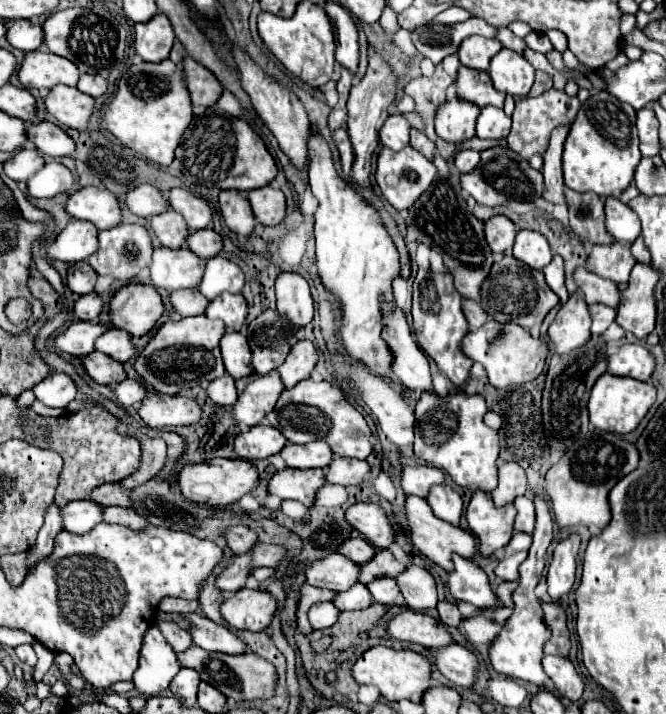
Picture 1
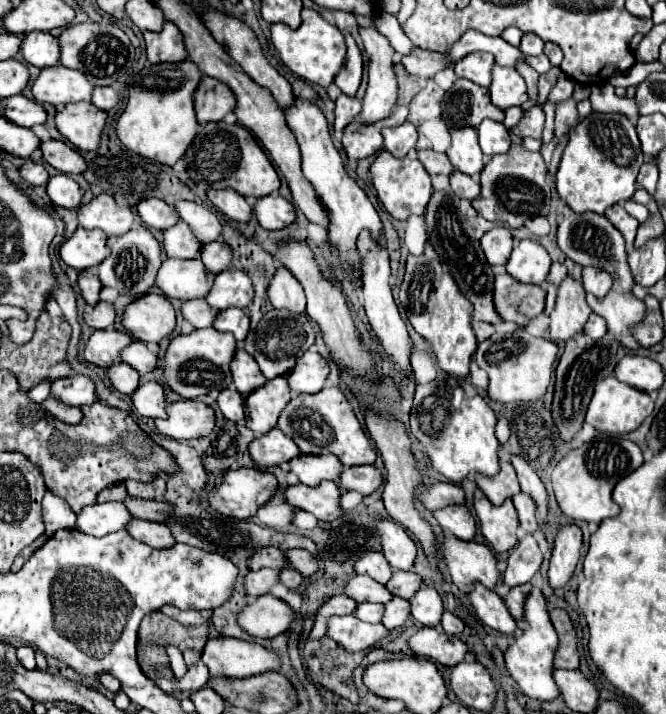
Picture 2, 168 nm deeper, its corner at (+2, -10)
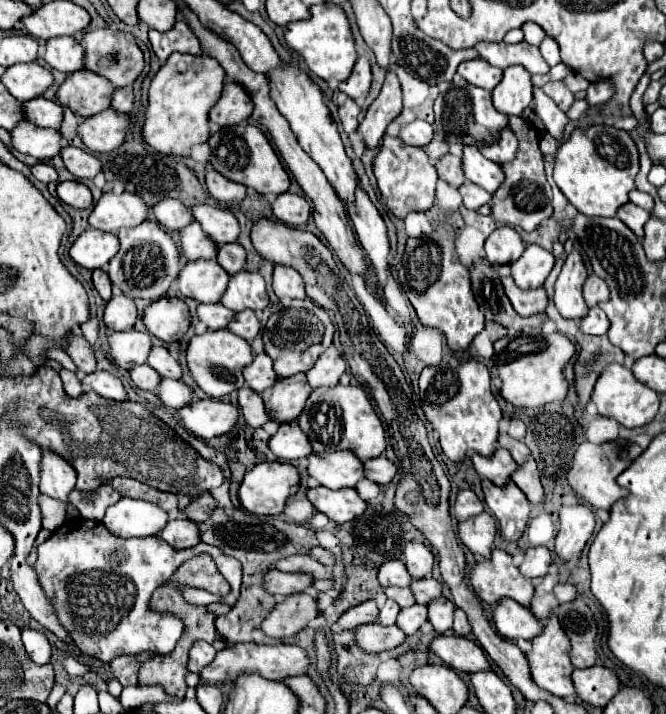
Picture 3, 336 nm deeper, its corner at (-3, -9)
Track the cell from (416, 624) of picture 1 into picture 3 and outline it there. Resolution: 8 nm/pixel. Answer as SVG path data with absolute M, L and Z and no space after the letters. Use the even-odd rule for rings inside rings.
M437 635L429 643L429 651L441 657L451 669L459 673L475 673L489 669L489 661L479 645L459 635Z

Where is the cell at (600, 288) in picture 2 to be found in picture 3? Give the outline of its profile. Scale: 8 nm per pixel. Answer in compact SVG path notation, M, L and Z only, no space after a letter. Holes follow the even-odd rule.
M589 275L585 285L583 285L583 297L585 297L585 303L589 307L599 305L599 303L609 299L609 287L607 287L607 283L601 277Z

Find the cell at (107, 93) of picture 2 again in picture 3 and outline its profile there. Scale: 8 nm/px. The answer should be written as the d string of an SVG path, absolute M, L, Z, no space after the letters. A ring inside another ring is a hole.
M119 87L113 91L111 107L121 113L129 113L133 107L133 89L131 87Z

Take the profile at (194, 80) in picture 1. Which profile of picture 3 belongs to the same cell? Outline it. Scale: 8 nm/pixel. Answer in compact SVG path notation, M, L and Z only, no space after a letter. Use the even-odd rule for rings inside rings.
M225 83L221 97L209 111L209 119L221 127L245 121L253 111L253 101L249 93L237 83Z

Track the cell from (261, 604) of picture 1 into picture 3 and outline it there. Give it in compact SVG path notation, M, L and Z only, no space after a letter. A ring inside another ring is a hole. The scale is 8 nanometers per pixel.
M293 593L279 601L269 615L263 619L261 629L269 637L293 637L299 633L311 619L317 617L315 599L307 593Z

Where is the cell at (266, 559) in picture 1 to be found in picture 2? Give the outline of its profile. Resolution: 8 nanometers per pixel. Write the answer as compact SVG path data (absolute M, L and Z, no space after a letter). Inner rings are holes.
M300 548L288 550L286 552L286 558L288 558L290 568L302 572L304 576L312 576L318 570L318 562L316 562L316 558L308 550L300 550Z

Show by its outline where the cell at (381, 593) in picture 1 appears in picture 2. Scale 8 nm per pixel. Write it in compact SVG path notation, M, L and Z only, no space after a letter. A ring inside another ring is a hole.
M392 598L388 604L386 604L386 614L384 614L384 620L382 624L388 628L388 630L394 630L394 628L400 628L408 622L410 618L410 602L404 600L404 598Z

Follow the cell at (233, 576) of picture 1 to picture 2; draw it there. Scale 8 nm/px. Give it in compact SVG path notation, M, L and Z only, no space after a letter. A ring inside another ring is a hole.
M264 568L264 570L258 570L258 572L250 572L246 578L244 578L244 586L246 586L246 594L250 598L258 598L262 594L268 594L270 588L274 584L278 584L278 572L272 570L272 568Z

